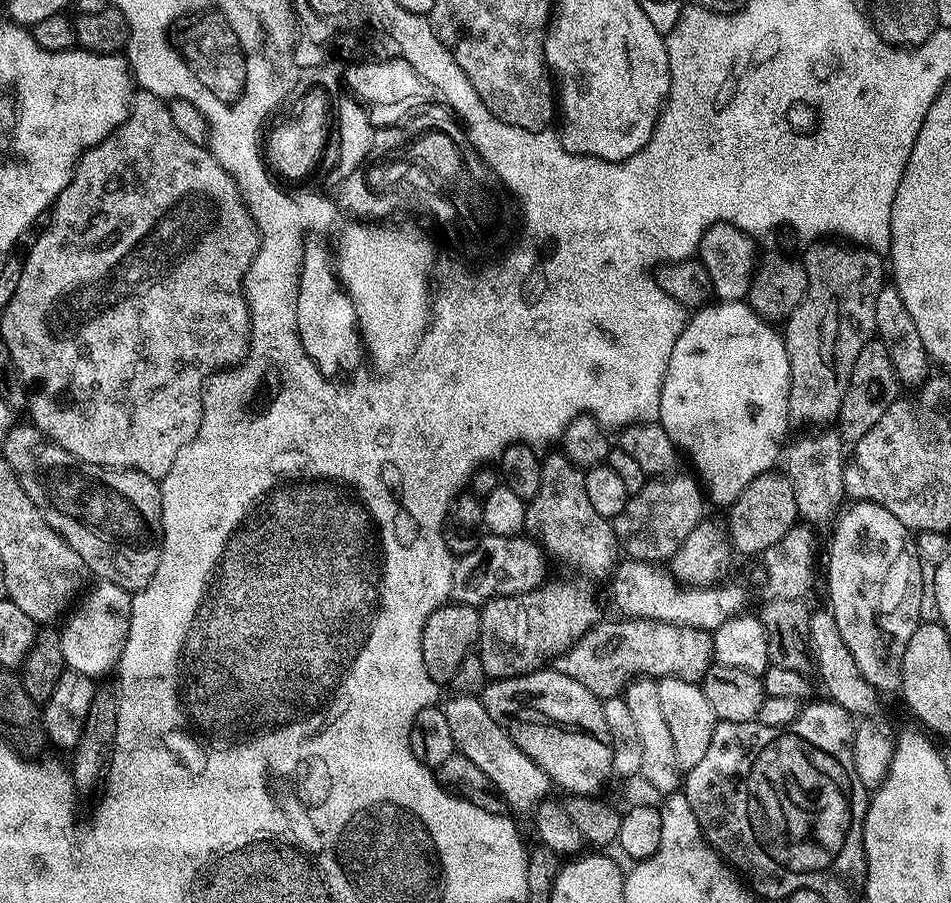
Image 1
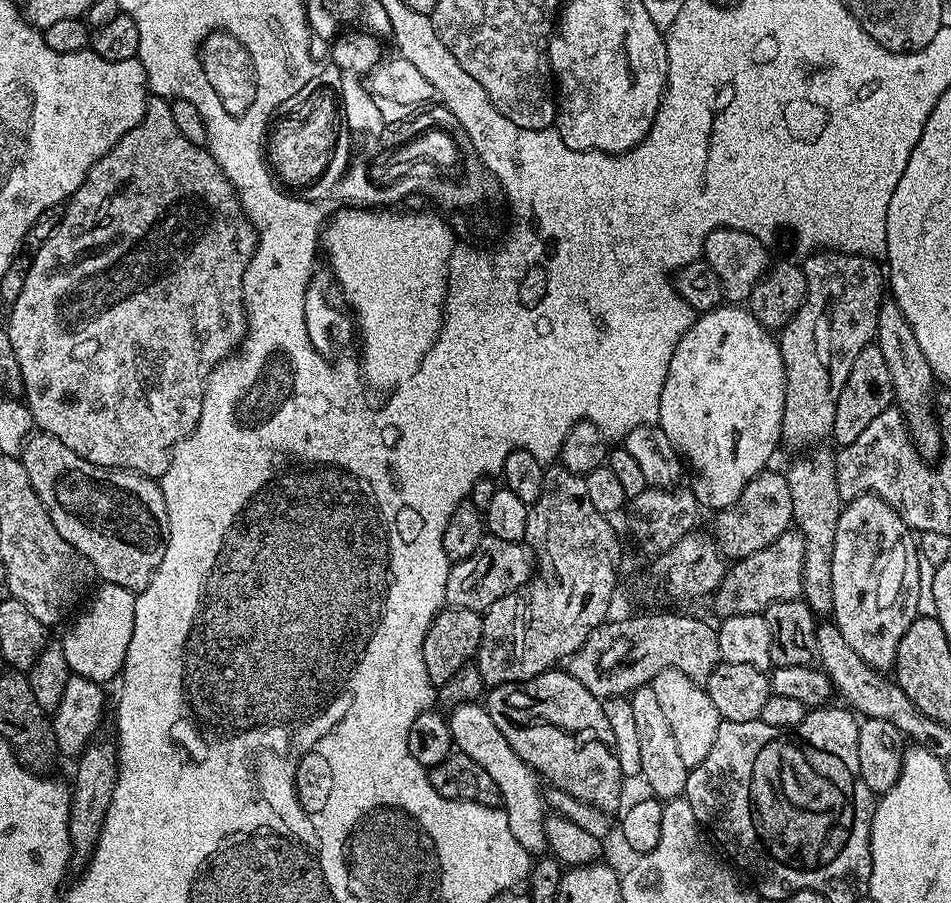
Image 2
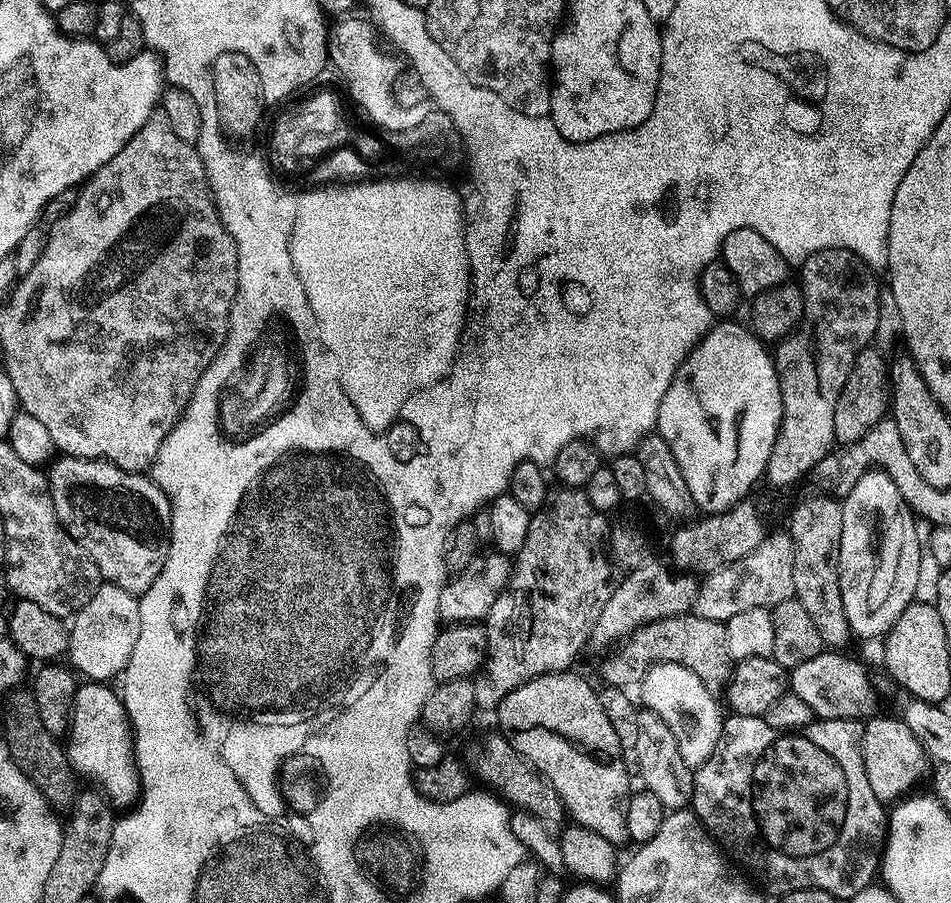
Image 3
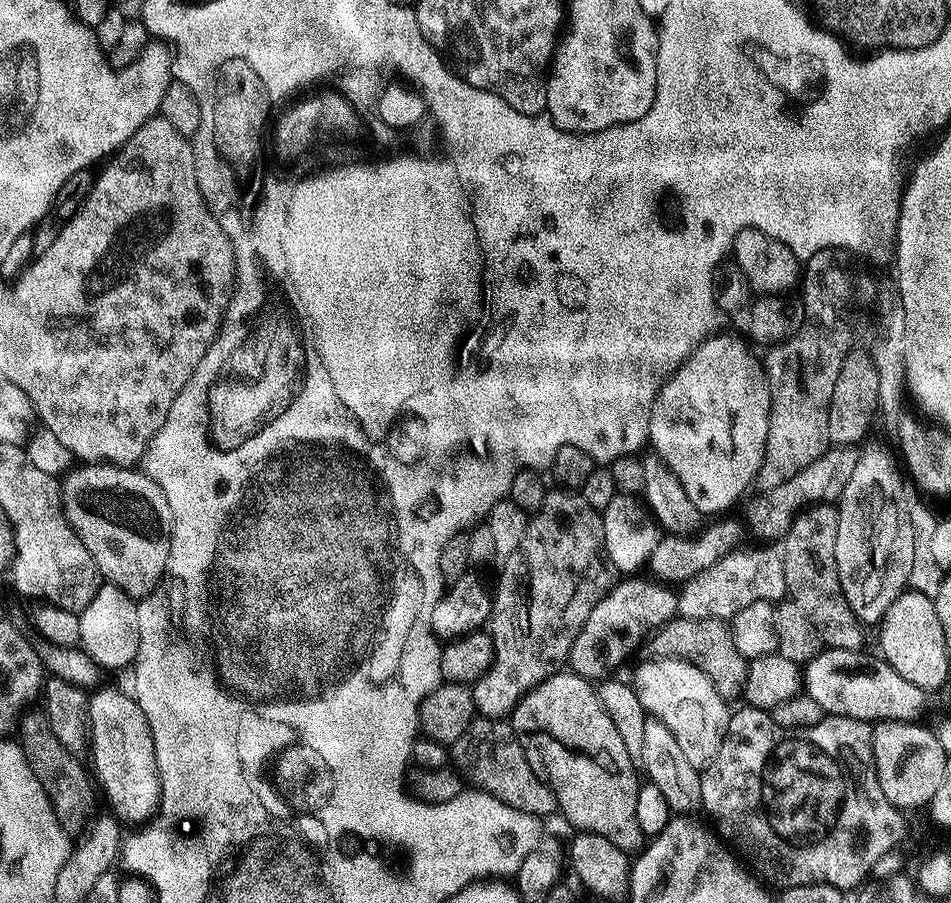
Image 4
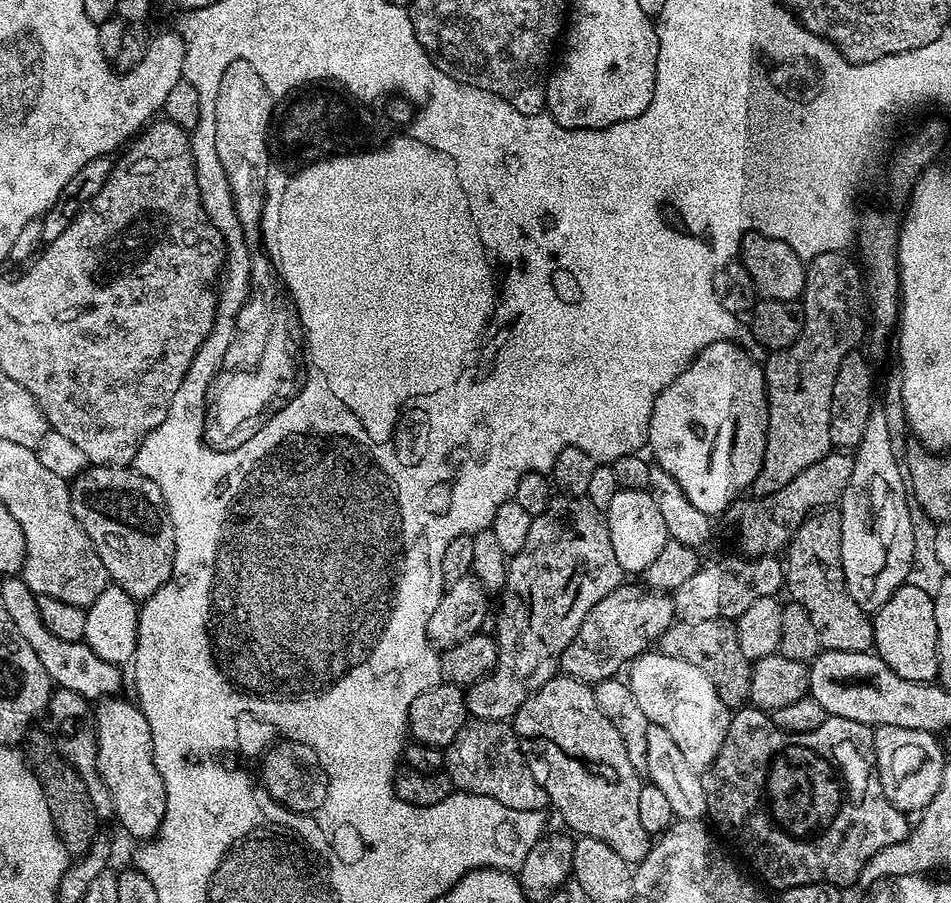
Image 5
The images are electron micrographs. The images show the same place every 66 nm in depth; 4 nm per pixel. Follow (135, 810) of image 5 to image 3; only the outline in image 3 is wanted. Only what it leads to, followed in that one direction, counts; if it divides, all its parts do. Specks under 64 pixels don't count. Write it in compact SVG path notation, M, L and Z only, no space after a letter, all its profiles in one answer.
M84 682L77 687L76 697L72 700L70 723L66 729L66 735L68 735L66 751L73 769L81 777L100 778L102 784L100 786L109 801L117 809L124 810L133 805L141 795L140 773L136 766L134 737L132 735L132 725L128 722L128 711L124 709L123 699L118 695L117 689L115 692L114 689L108 687L112 686L104 682Z

